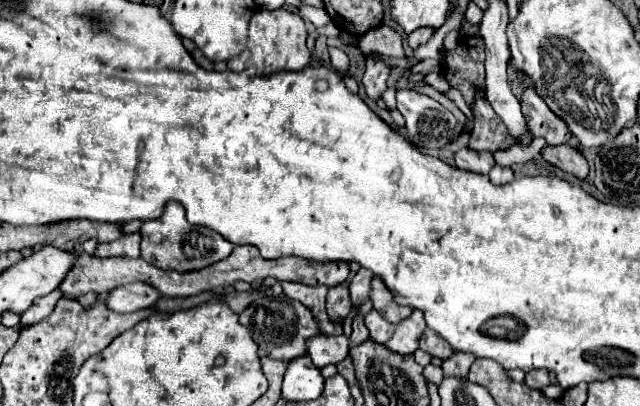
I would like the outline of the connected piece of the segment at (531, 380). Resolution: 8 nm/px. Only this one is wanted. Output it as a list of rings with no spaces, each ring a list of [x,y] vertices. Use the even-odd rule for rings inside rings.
[[[534,369],[534,371],[528,371],[524,383],[526,383],[528,387],[532,387],[532,389],[544,389],[544,387],[550,385],[548,371],[546,371],[546,369]]]

